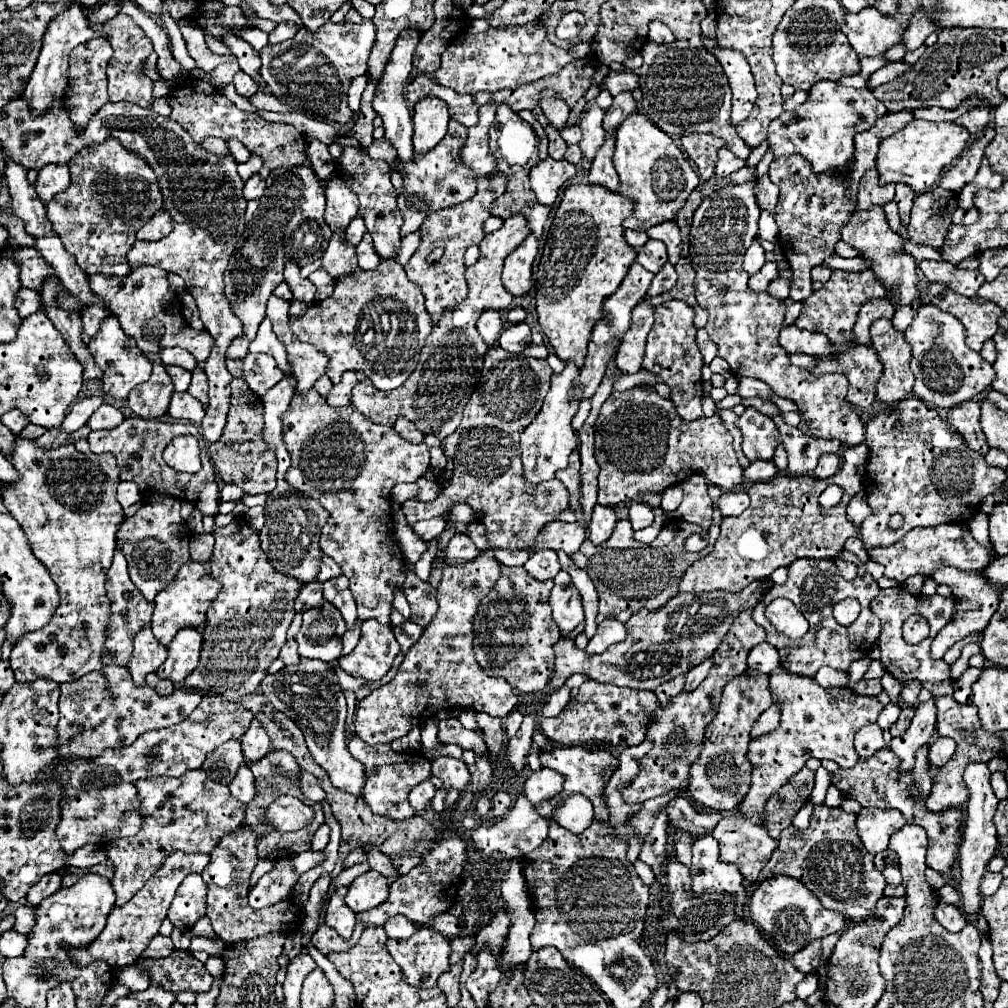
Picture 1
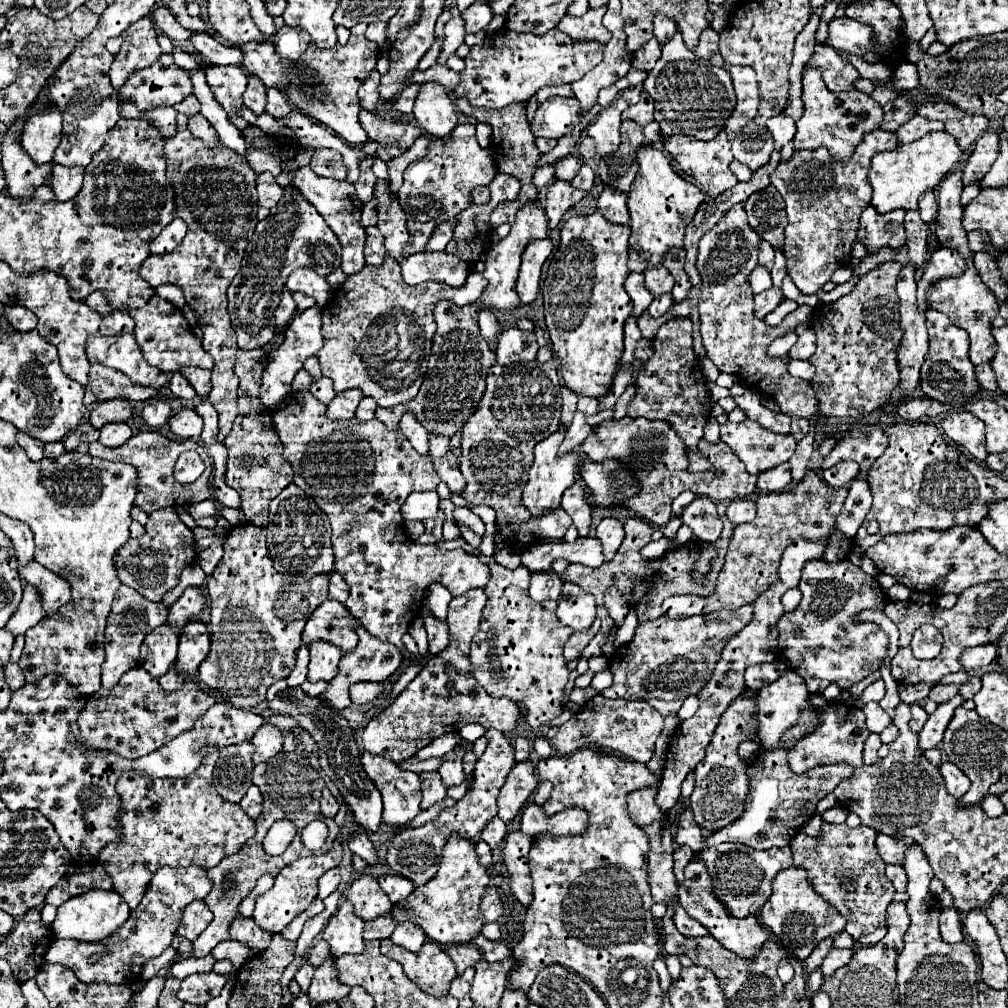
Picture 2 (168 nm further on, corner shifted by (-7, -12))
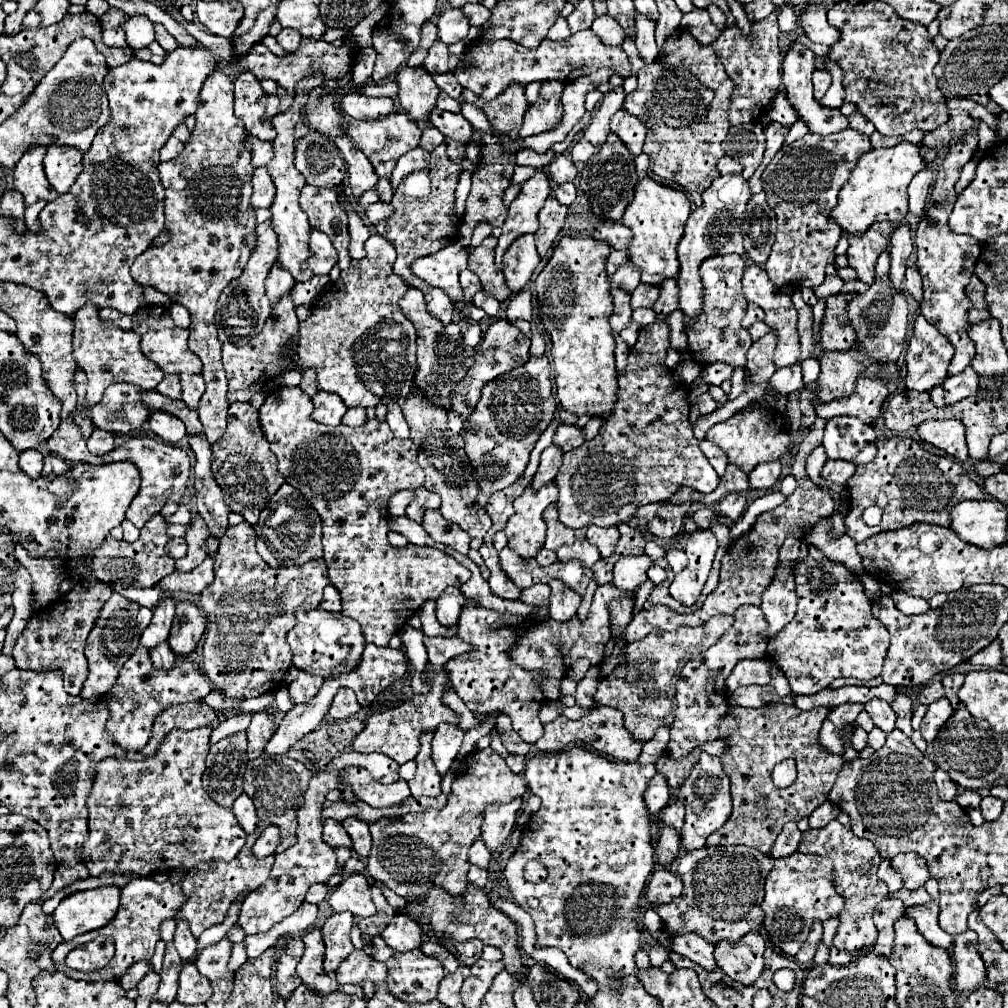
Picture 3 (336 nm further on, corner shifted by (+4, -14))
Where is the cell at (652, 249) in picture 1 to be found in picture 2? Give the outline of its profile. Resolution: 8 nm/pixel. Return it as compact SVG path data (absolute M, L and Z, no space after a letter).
M659 266L657 270L647 270L645 272L645 288L653 294L653 296L661 296L661 294L669 294L673 288L673 276L669 274L669 270L665 270L663 266Z

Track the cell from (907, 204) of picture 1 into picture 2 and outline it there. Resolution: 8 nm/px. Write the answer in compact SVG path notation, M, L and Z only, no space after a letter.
M913 210L907 212L905 218L905 232L907 232L907 252L915 268L921 268L927 262L927 238L929 226L921 220L921 216Z

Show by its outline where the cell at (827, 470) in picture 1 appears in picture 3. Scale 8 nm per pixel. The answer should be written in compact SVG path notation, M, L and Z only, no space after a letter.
M828 460L822 468L822 478L832 484L846 484L850 476L854 476L856 466L846 460Z

